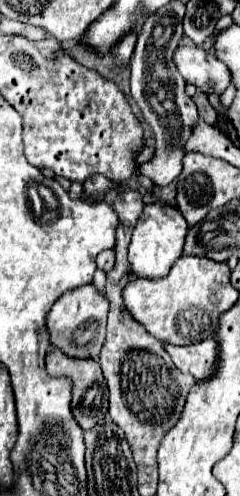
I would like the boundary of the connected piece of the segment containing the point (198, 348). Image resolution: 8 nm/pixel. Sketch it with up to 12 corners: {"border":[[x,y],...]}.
{"border":[[217,338],[165,350],[181,372],[211,378],[219,360]]}

